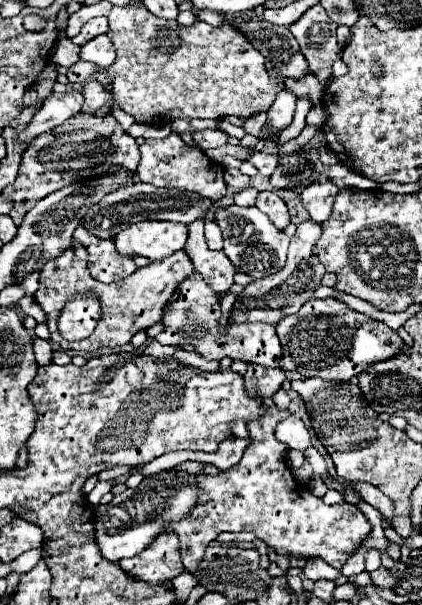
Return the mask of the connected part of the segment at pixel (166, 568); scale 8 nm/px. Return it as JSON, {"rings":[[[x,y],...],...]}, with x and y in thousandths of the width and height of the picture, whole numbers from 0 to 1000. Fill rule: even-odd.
{"rings":[[[386,878],[344,911],[320,921],[287,924],[282,934],[315,957],[344,960],[353,967],[377,967],[386,957],[410,957],[434,947],[434,931],[424,924],[424,891],[405,878]]]}

